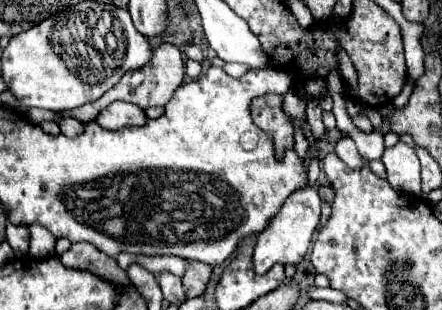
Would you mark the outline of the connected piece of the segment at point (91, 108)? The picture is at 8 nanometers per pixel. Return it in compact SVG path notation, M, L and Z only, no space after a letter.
M162 42L158 44L154 50L152 50L152 58L142 66L142 68L136 68L136 70L128 70L120 82L110 88L100 100L96 102L90 102L90 104L84 104L80 108L74 110L74 116L82 122L88 122L92 120L100 110L102 110L102 104L110 104L110 102L116 102L116 100L124 100L124 102L132 102L140 108L150 108L150 106L166 106L166 102L172 98L174 90L182 84L184 80L184 60L182 60L182 54L180 54L180 48L176 48L174 44L170 42Z

